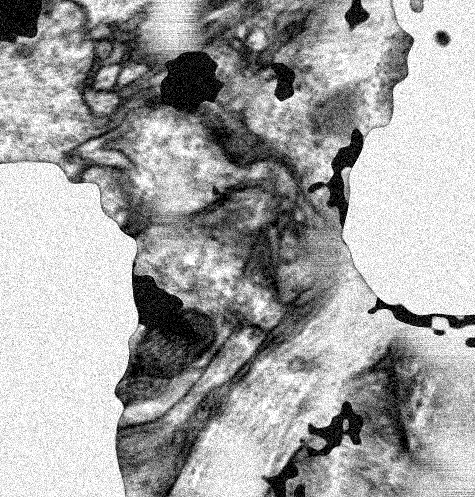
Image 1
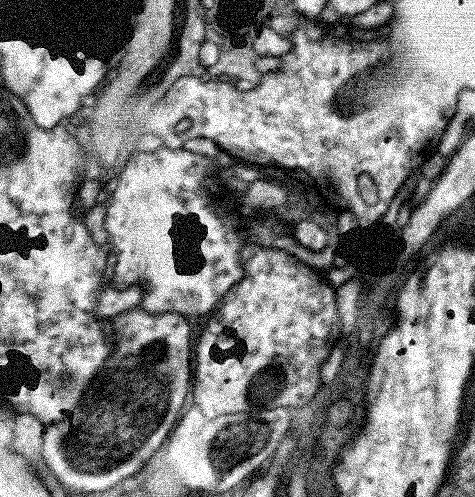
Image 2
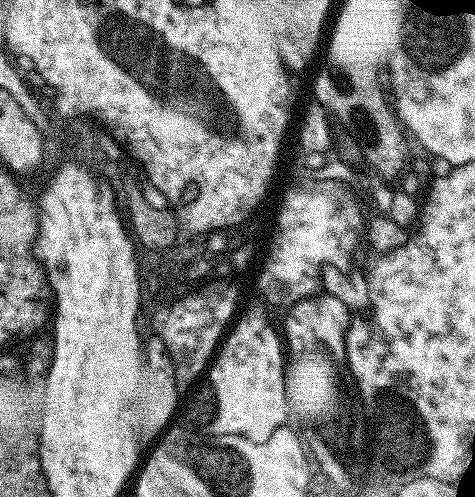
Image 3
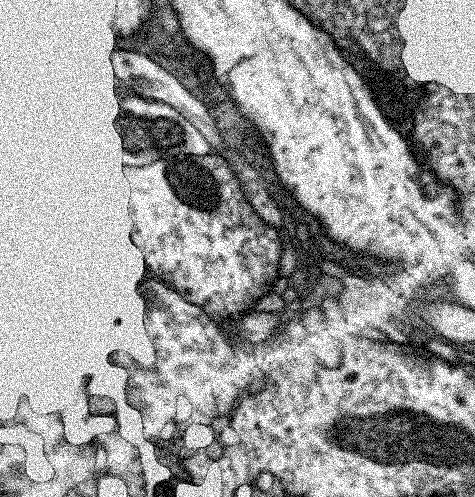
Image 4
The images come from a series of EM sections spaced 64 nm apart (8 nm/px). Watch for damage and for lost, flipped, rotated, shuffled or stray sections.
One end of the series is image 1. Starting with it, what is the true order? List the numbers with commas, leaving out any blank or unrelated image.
1, 3, 4, 2

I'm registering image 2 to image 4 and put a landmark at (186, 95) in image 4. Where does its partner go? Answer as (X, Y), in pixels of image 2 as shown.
(288, 465)

